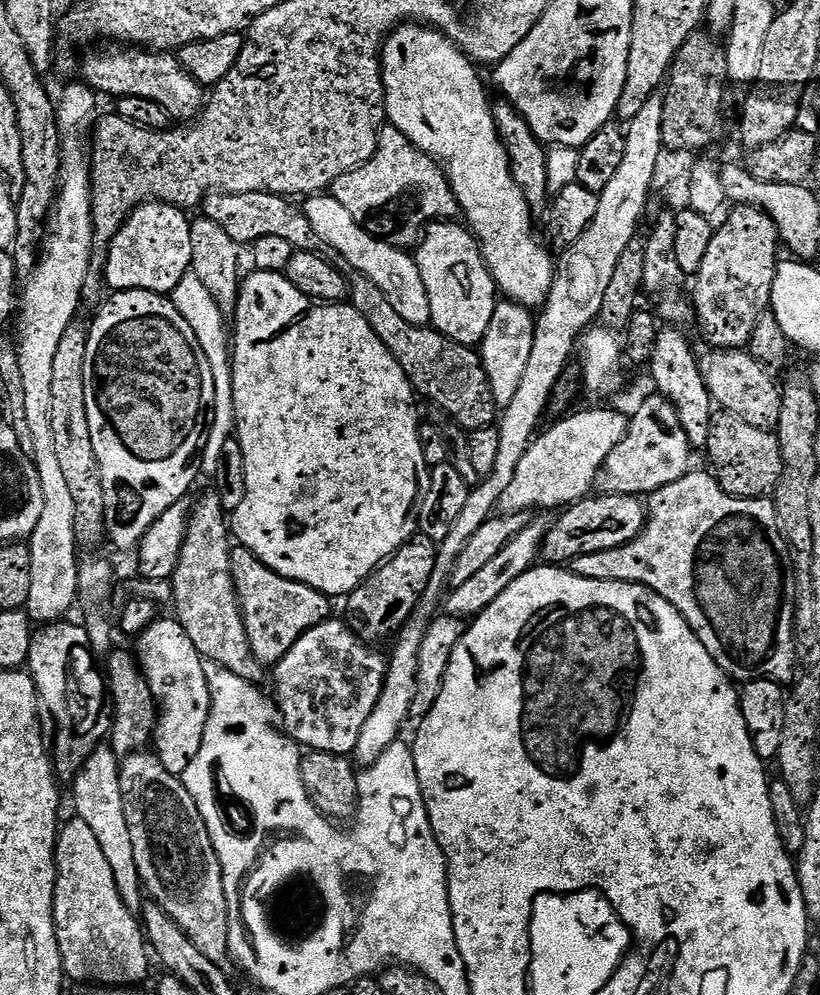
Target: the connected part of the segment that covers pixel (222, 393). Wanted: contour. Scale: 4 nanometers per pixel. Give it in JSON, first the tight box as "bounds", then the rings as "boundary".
{"bounds":[170,274,236,480],"boundary":[[[191,274],[182,278],[178,286],[170,293],[172,305],[186,318],[190,330],[194,330],[194,338],[198,338],[198,346],[202,346],[202,354],[206,354],[206,362],[210,362],[210,374],[214,374],[214,408],[209,423],[209,430],[205,437],[205,445],[201,451],[198,464],[201,475],[208,480],[214,477],[218,470],[219,455],[222,454],[223,443],[233,437],[236,429],[236,415],[234,414],[234,394],[232,393],[232,356],[230,353],[230,328],[226,325],[226,317],[210,298],[210,290],[198,282],[198,278]]]}

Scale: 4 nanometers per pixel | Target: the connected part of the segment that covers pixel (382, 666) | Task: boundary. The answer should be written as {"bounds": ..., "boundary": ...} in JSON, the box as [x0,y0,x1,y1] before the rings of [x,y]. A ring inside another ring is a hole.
{"bounds":[270,618,388,757],"boundary":[[[329,618],[322,621],[318,626],[314,626],[306,634],[302,634],[302,638],[298,638],[298,642],[294,642],[294,646],[286,655],[271,669],[270,680],[272,676],[272,688],[276,691],[274,695],[274,703],[278,709],[279,719],[282,721],[282,728],[286,735],[295,740],[301,749],[311,750],[313,752],[329,752],[330,754],[338,754],[339,756],[351,757],[355,753],[358,746],[358,734],[362,730],[362,726],[366,722],[366,718],[370,718],[370,710],[374,710],[374,706],[378,706],[378,694],[382,694],[382,686],[384,679],[388,673],[388,661],[380,656],[375,647],[366,644],[353,634],[352,629],[348,627],[343,619],[335,620]]]}

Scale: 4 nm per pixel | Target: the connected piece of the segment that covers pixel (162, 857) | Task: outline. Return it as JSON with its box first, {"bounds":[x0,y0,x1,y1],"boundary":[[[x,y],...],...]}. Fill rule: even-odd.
{"bounds":[120,750,230,966],"boundary":[[[141,750],[132,753],[131,756],[123,757],[120,760],[120,781],[122,782],[122,806],[126,806],[126,826],[130,826],[130,842],[134,845],[134,862],[138,862],[138,874],[145,893],[150,897],[151,903],[162,906],[162,910],[166,910],[166,914],[170,914],[170,918],[174,918],[174,922],[178,922],[178,926],[182,926],[186,938],[190,938],[190,942],[194,942],[194,946],[198,946],[198,950],[202,950],[202,954],[206,954],[206,958],[210,958],[210,962],[221,966],[227,965],[230,953],[228,951],[228,895],[224,889],[224,871],[220,865],[214,842],[210,838],[210,830],[190,794],[190,790],[186,790],[181,777],[170,774],[170,770],[166,770],[166,766],[162,766],[159,756],[152,750]]]}

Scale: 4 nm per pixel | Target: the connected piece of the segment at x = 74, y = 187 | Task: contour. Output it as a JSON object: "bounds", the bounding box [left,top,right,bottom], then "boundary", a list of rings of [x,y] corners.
{"bounds":[18,82,98,624],"boundary":[[[77,82],[58,96],[56,117],[60,131],[60,190],[56,194],[56,202],[52,205],[52,214],[46,225],[46,235],[38,252],[36,267],[27,277],[28,285],[23,285],[22,295],[18,300],[18,320],[20,316],[20,344],[18,340],[18,355],[22,370],[22,387],[26,393],[26,422],[30,425],[30,438],[34,438],[34,450],[31,458],[38,470],[38,482],[42,482],[42,518],[38,518],[38,526],[34,526],[28,549],[30,550],[30,598],[26,609],[29,619],[36,624],[55,623],[65,619],[64,616],[75,604],[80,595],[79,570],[82,556],[79,556],[76,542],[76,507],[74,498],[70,495],[70,486],[62,474],[58,457],[54,451],[54,429],[50,423],[52,413],[52,371],[54,370],[54,354],[58,350],[58,342],[62,342],[62,334],[66,334],[66,326],[77,319],[76,311],[82,308],[84,279],[92,267],[94,245],[94,226],[92,225],[92,186],[90,183],[90,152],[86,147],[86,133],[95,125],[98,119],[96,112],[97,93],[87,84]]]}

